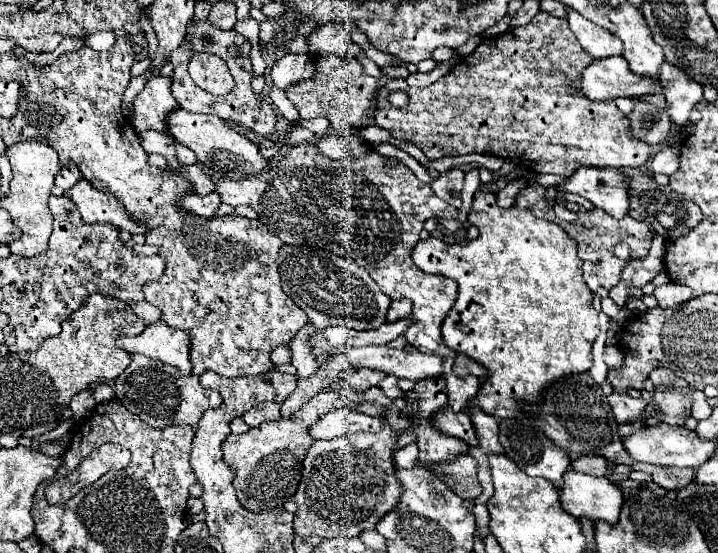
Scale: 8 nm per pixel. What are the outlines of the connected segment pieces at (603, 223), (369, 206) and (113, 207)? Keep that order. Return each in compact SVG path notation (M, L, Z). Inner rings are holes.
M593 211L591 217L593 217L593 223L591 223L591 219L585 223L587 235L581 233L581 235L575 235L573 239L577 241L579 257L581 257L583 261L593 261L593 263L597 265L597 275L599 275L601 287L611 289L611 287L615 287L615 285L619 283L619 277L621 277L621 271L623 271L625 263L629 263L629 261L623 261L623 259L615 257L615 253L613 253L615 245L627 243L629 249L631 249L631 257L629 257L629 259L631 259L631 261L633 261L633 259L643 259L643 257L647 257L647 253L649 253L653 233L651 233L651 229L647 227L647 223L637 221L637 219L629 217L629 215L623 217L621 221L617 221L617 219L611 219L605 211L597 211L597 213Z
M301 141L301 143L287 147L287 151L279 157L281 159L277 159L269 171L263 171L251 179L239 179L239 181L215 179L213 181L215 191L219 191L223 203L229 203L233 207L237 207L237 205L253 207L259 213L261 223L267 225L267 229L275 237L279 237L285 245L313 245L313 247L321 247L331 253L355 259L355 263L359 263L359 267L369 271L369 275L377 281L379 289L385 295L389 295L391 299L411 299L413 307L415 307L415 319L413 317L413 323L405 333L407 341L411 345L415 345L421 353L437 353L437 355L449 357L445 361L445 381L447 381L449 405L453 407L453 411L461 411L463 407L467 407L469 401L479 391L479 379L475 375L457 377L453 373L451 365L453 365L455 351L451 351L443 343L443 337L441 337L441 323L457 299L457 283L453 279L447 279L441 275L427 275L427 273L419 271L419 267L415 267L415 263L411 263L411 251L415 249L415 243L419 243L419 233L423 229L423 221L429 217L457 219L459 211L455 207L451 207L449 203L445 203L443 199L439 199L433 193L431 185L419 181L417 175L403 163L393 167L393 171L383 169L385 157L381 157L377 151L371 151L363 159L347 157L347 159L335 161L335 159L329 159L327 155L323 155L315 143Z
M81 179L71 191L71 201L77 205L81 219L85 223L111 223L117 229L125 229L131 235L147 233L149 227L139 217L129 215L129 211L123 207L121 201L117 201L113 195L107 195L103 191L97 191L89 181Z

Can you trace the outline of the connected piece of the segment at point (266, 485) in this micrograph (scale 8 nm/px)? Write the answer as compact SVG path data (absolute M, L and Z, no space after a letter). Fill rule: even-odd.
M319 393L311 401L307 401L307 407L299 409L291 417L267 421L261 425L261 429L249 429L243 435L231 433L223 441L221 451L223 451L223 461L235 471L233 487L239 503L249 511L273 509L287 503L299 485L303 457L309 445L313 443L307 431L309 425L313 425L317 417L321 417L323 413L339 407L349 407L349 405L353 405L353 401L339 397L339 393Z

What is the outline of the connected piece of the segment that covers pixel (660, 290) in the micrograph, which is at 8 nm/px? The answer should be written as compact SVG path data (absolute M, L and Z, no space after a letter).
M667 283L667 285L655 287L653 295L657 297L659 307L675 307L675 305L681 305L693 297L691 289L679 285L679 283Z

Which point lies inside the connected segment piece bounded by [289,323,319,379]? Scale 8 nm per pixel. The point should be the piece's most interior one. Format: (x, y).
(301, 358)

